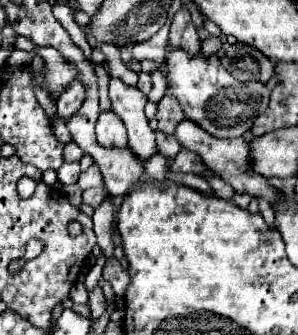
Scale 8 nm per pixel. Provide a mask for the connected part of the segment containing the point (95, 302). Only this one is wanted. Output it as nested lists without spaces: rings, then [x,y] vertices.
[[[97,287],[97,289],[93,289],[93,291],[89,293],[89,307],[91,307],[91,315],[93,315],[95,319],[99,319],[99,317],[103,315],[103,311],[105,311],[105,307],[107,307],[107,301],[105,301],[105,297],[103,297],[101,287]]]

